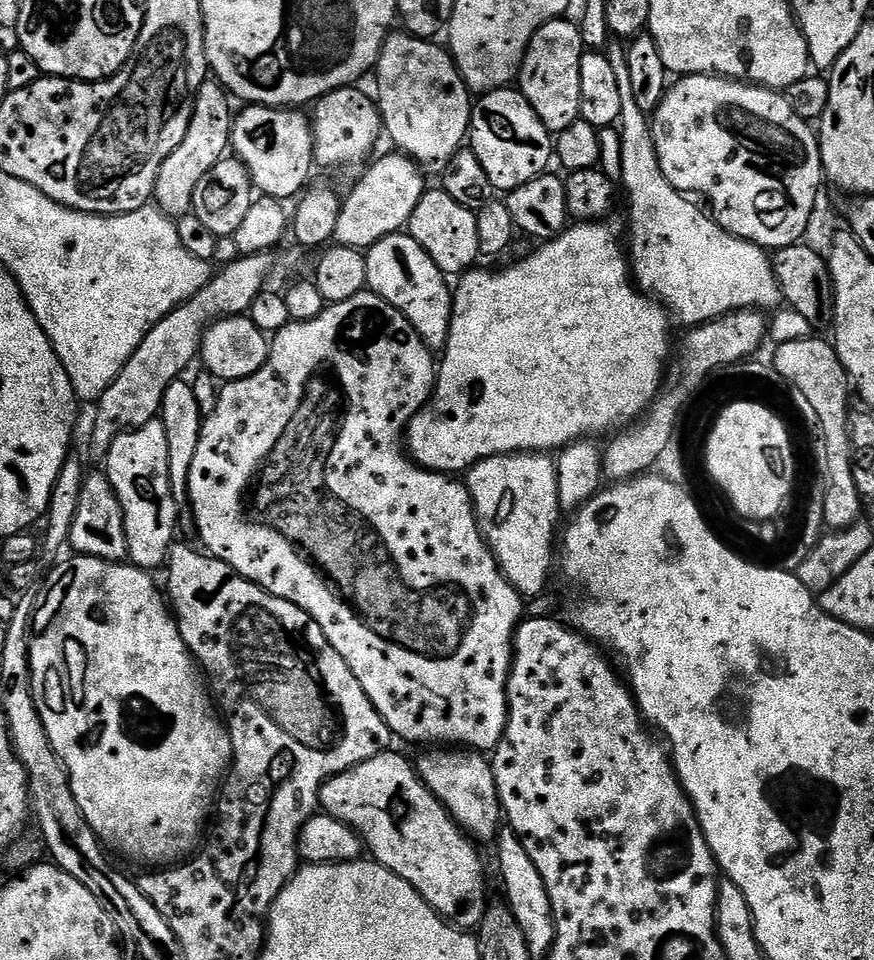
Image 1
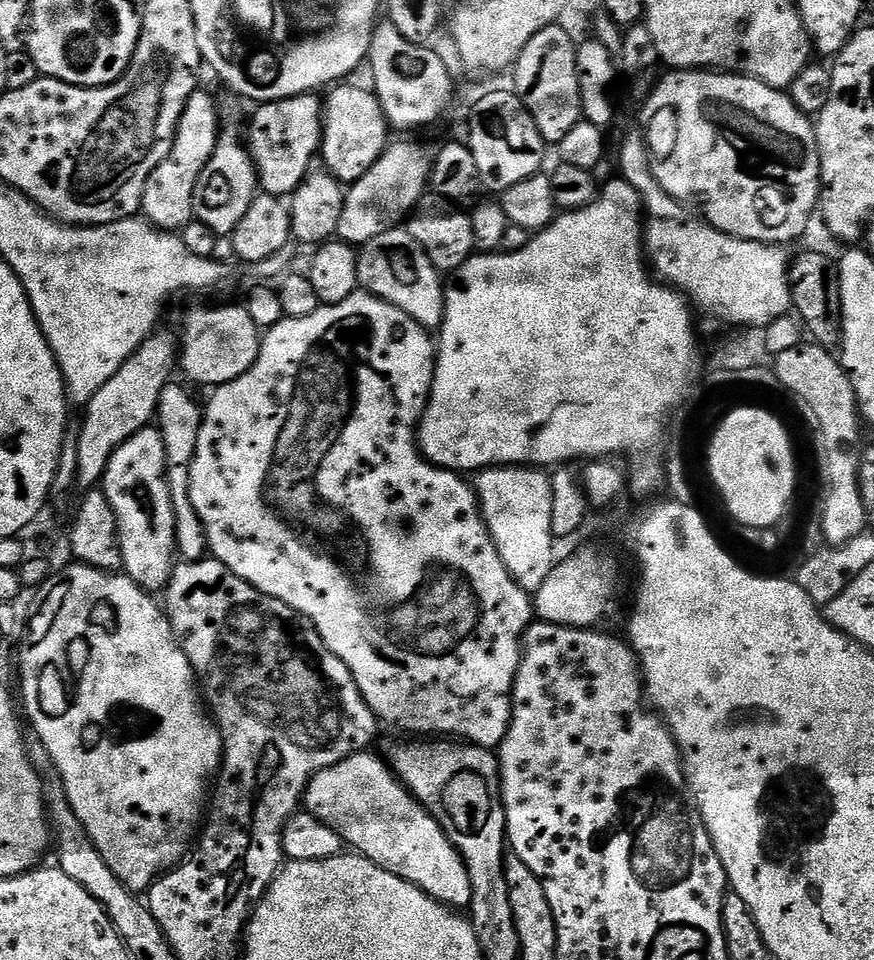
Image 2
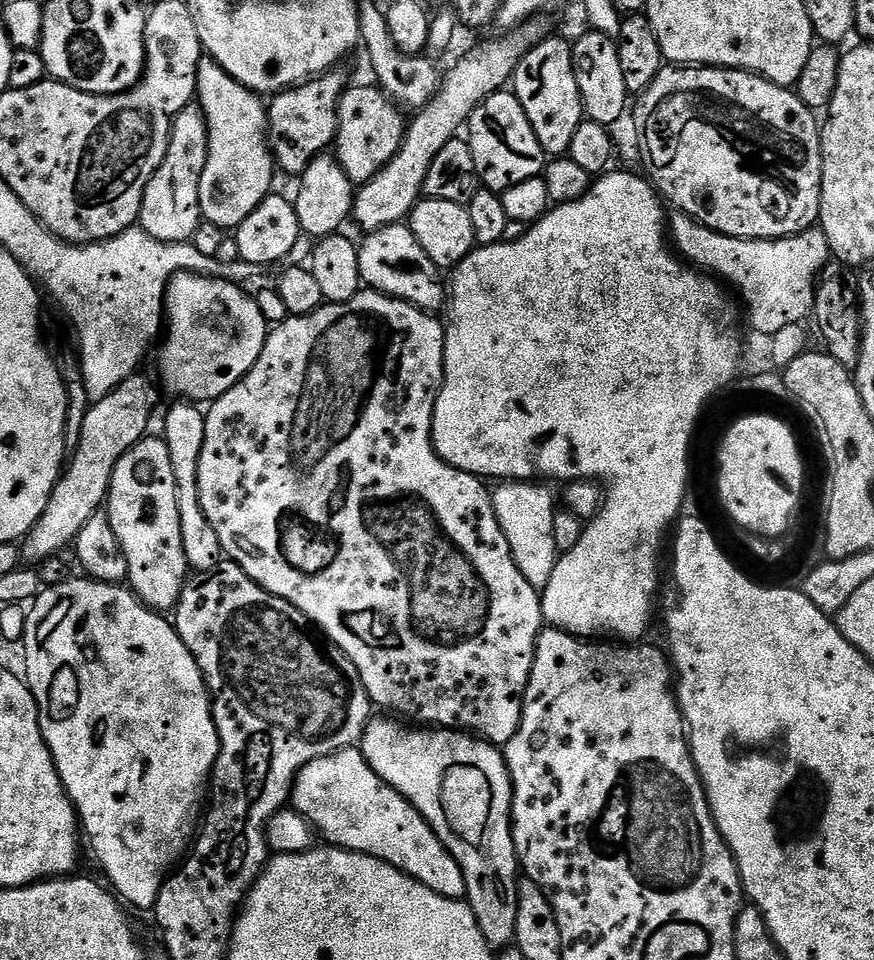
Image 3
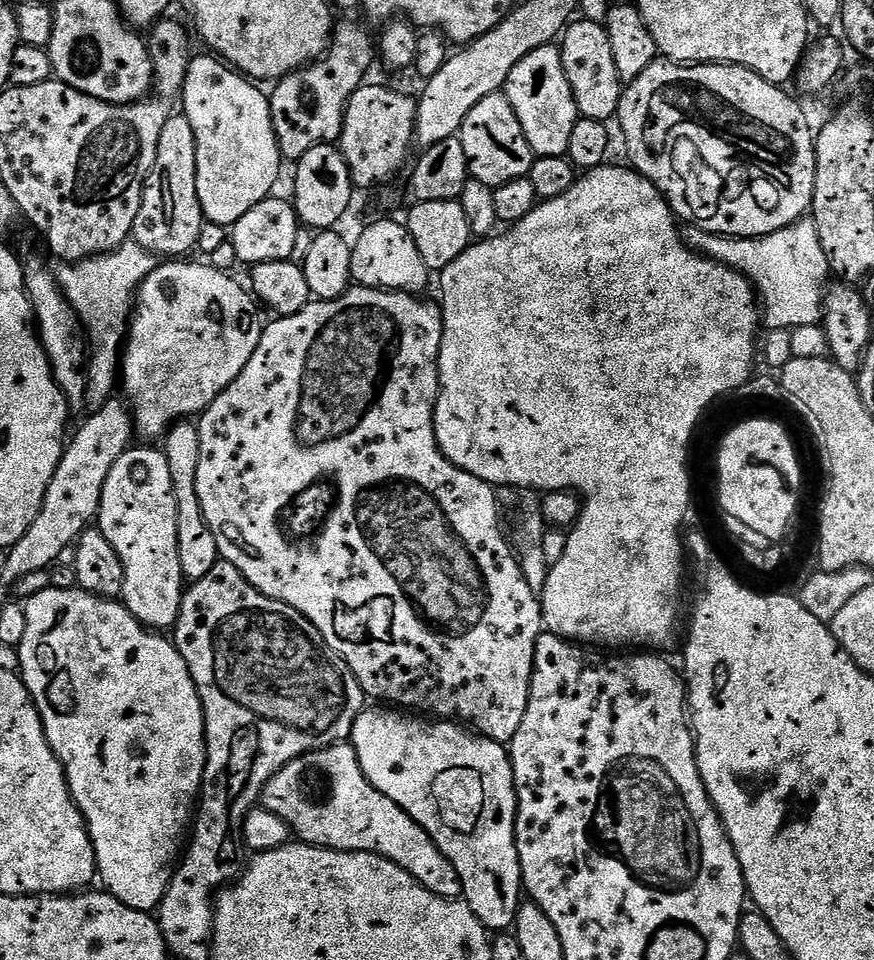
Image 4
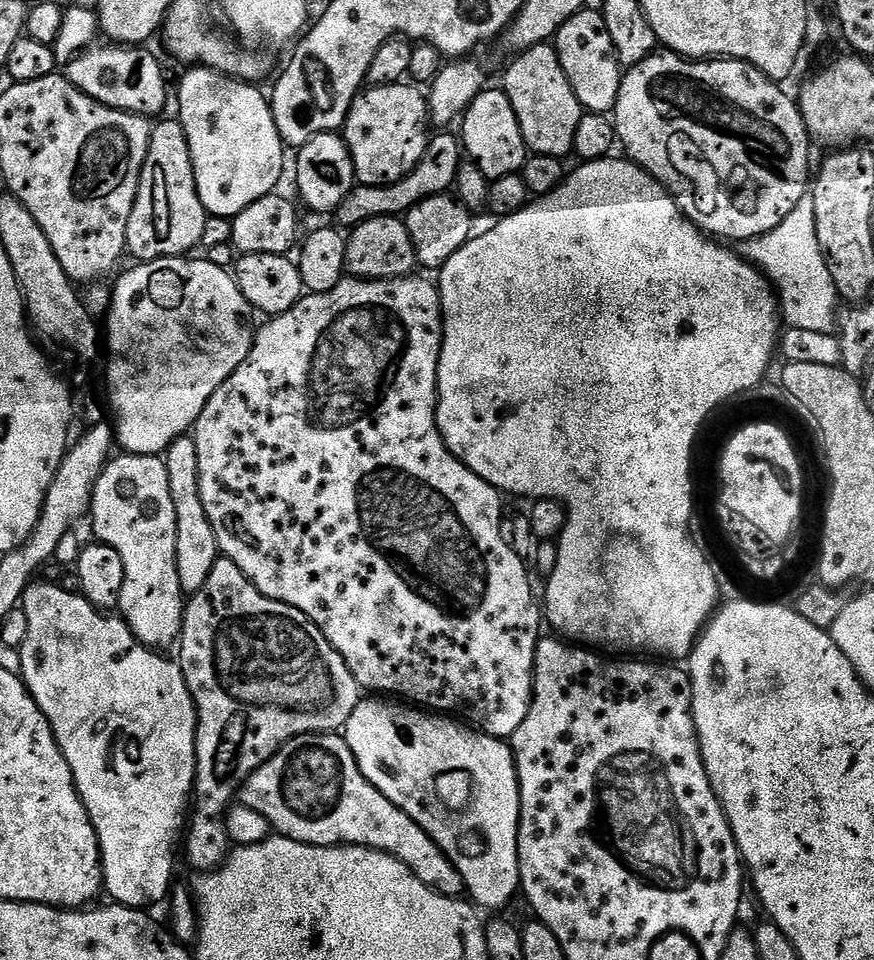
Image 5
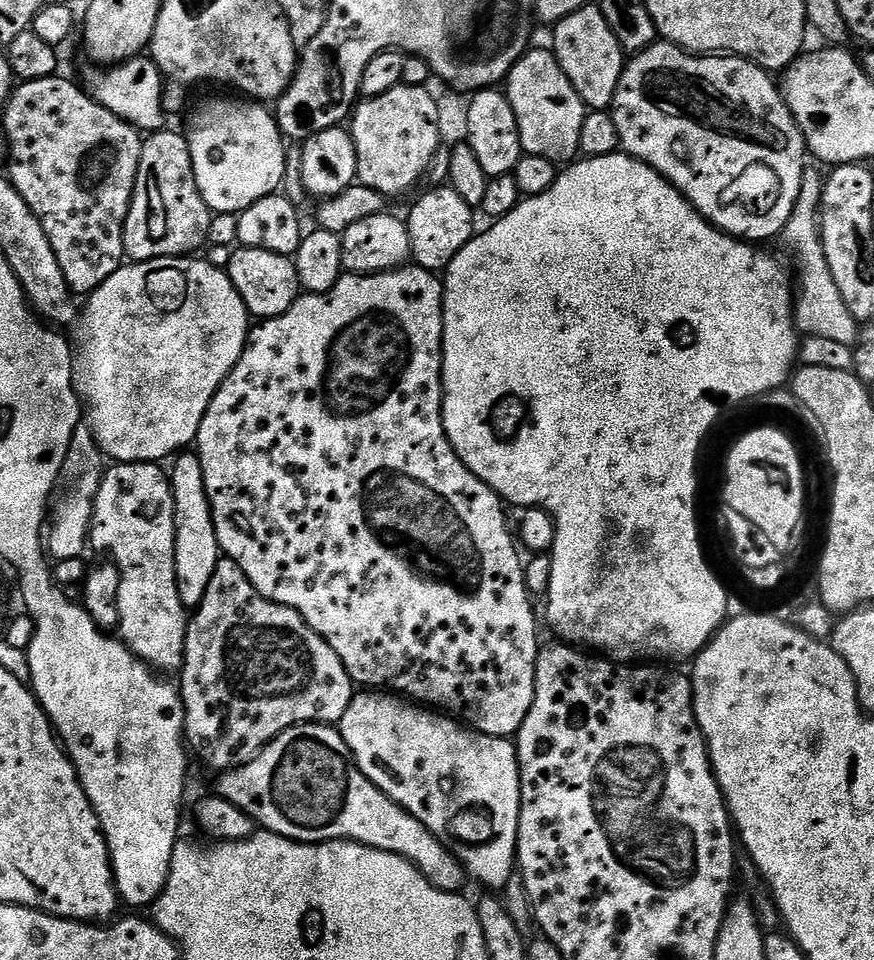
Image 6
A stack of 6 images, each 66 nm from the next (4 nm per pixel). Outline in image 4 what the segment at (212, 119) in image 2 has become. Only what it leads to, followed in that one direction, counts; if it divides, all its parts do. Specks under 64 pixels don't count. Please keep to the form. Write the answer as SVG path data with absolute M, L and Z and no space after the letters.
M183 114L169 116L158 138L158 154L144 183L138 218L134 218L131 239L160 258L180 258L193 251L206 222L195 185L197 155L194 129Z

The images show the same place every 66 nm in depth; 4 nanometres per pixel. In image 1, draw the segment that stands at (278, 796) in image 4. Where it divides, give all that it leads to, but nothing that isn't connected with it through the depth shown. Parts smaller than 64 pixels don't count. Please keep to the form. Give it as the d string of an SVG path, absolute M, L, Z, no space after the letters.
M395 750L379 752L374 758L331 776L320 791L320 808L353 828L364 841L371 859L398 874L398 878L405 880L449 924L461 930L479 929L484 911L490 906L484 860L476 849L479 847L425 786L411 759L408 761L406 757L399 756Z

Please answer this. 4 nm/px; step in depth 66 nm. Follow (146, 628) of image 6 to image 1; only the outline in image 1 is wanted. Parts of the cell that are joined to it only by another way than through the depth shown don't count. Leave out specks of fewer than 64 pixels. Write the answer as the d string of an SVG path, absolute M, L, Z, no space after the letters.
M160 419L146 422L146 426L133 428L116 436L106 457L106 475L118 494L118 502L124 511L128 560L136 567L153 570L165 563L174 543L176 511L178 505L172 497L168 477L166 454L166 430Z

